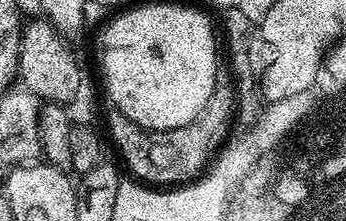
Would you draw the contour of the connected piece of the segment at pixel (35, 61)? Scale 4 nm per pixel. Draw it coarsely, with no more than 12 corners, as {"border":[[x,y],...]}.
{"border":[[45,18],[23,26],[18,75],[39,100],[69,104],[84,84]]}

